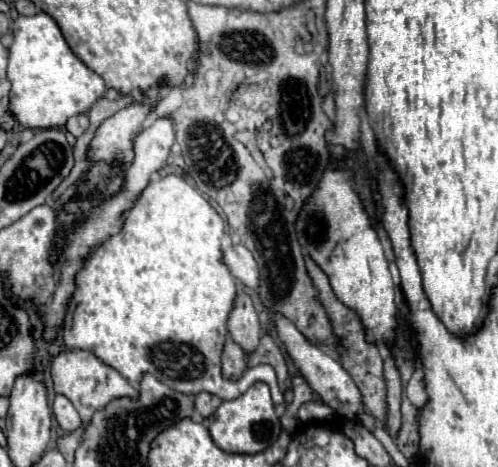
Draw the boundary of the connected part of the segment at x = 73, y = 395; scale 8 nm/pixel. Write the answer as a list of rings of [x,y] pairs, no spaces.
[[[72,349],[72,351],[64,351],[60,353],[50,367],[52,373],[52,381],[54,381],[54,389],[58,395],[64,395],[72,401],[72,405],[76,407],[76,411],[80,413],[84,425],[90,423],[92,413],[98,409],[104,409],[110,401],[120,399],[120,397],[128,397],[132,401],[138,399],[138,387],[134,387],[132,383],[128,383],[116,369],[104,365],[100,359],[96,359],[96,355],[92,355],[90,351],[80,351],[80,349]]]

